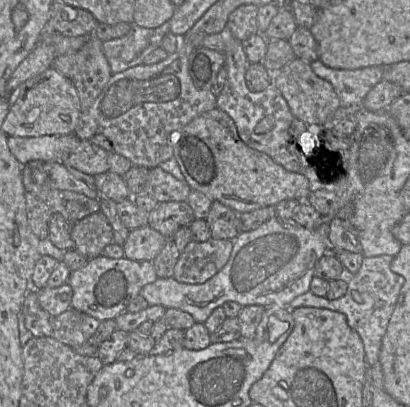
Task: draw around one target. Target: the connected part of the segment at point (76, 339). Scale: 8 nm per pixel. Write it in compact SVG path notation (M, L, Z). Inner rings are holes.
M70 308L53 318L52 337L72 347L78 348L95 333L101 321Z

